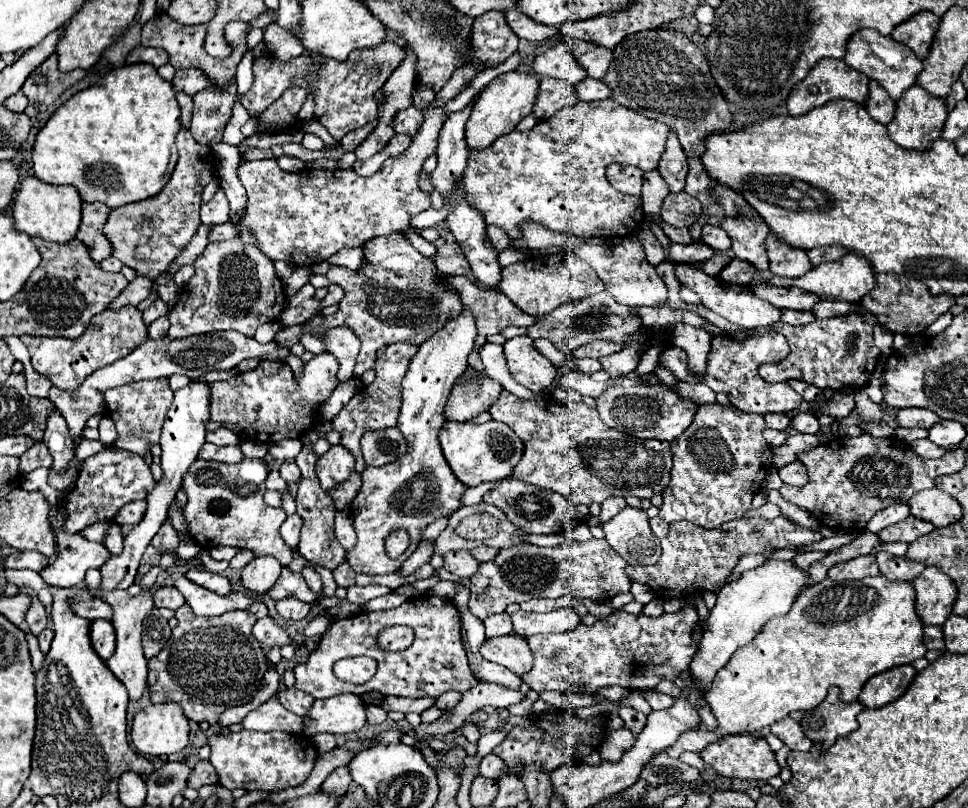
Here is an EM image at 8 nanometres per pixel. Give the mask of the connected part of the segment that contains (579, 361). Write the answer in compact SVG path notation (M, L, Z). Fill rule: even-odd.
M570 356L570 364L572 364L572 368L576 368L582 374L592 374L592 372L600 370L600 362L592 360L592 358L572 358Z

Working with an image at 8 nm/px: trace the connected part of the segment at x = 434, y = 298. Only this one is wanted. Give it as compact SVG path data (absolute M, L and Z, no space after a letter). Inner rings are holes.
M398 232L396 236L378 236L364 244L364 272L348 272L348 268L332 266L326 276L332 284L338 284L344 290L344 298L334 316L312 316L306 322L306 330L312 336L320 336L320 332L334 326L350 328L362 342L354 368L356 378L372 368L376 352L382 346L394 342L420 346L464 308L460 296L456 296L452 288L440 284L440 272L434 260L422 256Z

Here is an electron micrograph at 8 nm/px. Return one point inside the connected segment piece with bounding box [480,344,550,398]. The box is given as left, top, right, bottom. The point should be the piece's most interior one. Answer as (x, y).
(492, 356)

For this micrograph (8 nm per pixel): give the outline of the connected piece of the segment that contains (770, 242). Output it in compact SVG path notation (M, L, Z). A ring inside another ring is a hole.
M772 232L768 234L766 248L768 248L768 258L770 258L770 272L776 276L798 278L812 268L802 248L792 248L784 244L782 240L776 240L776 234Z

